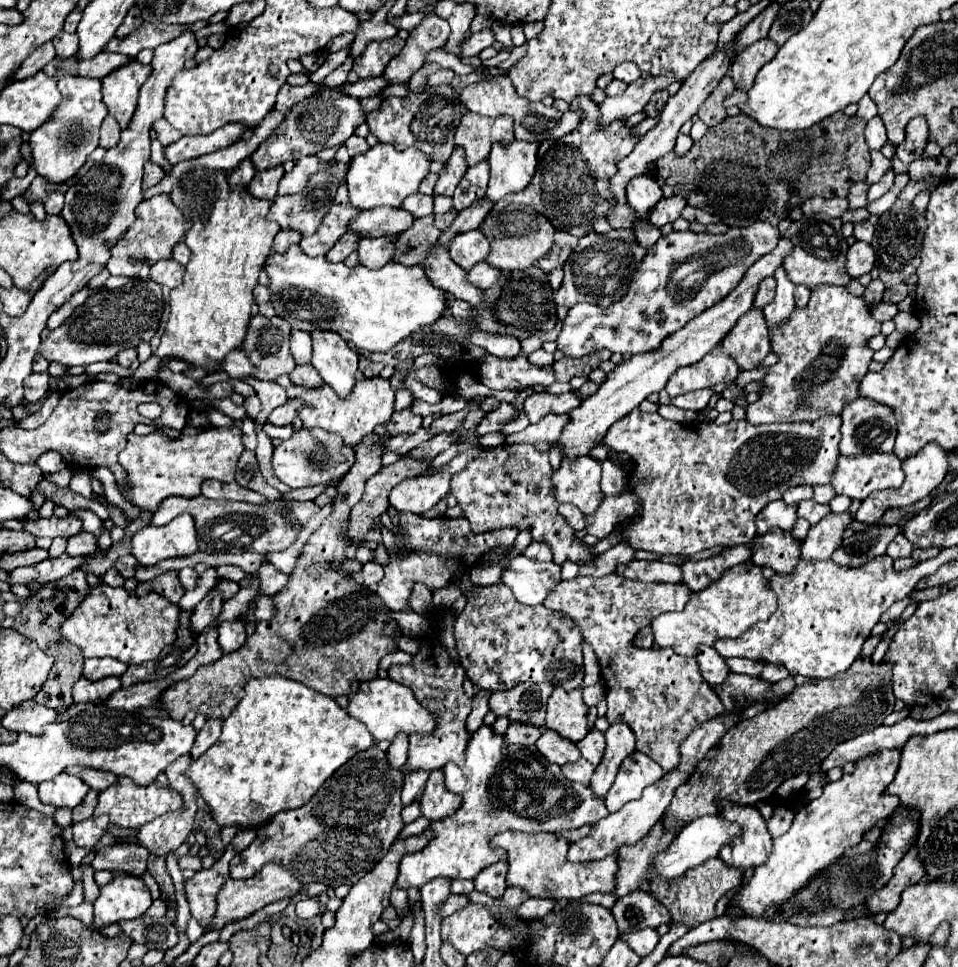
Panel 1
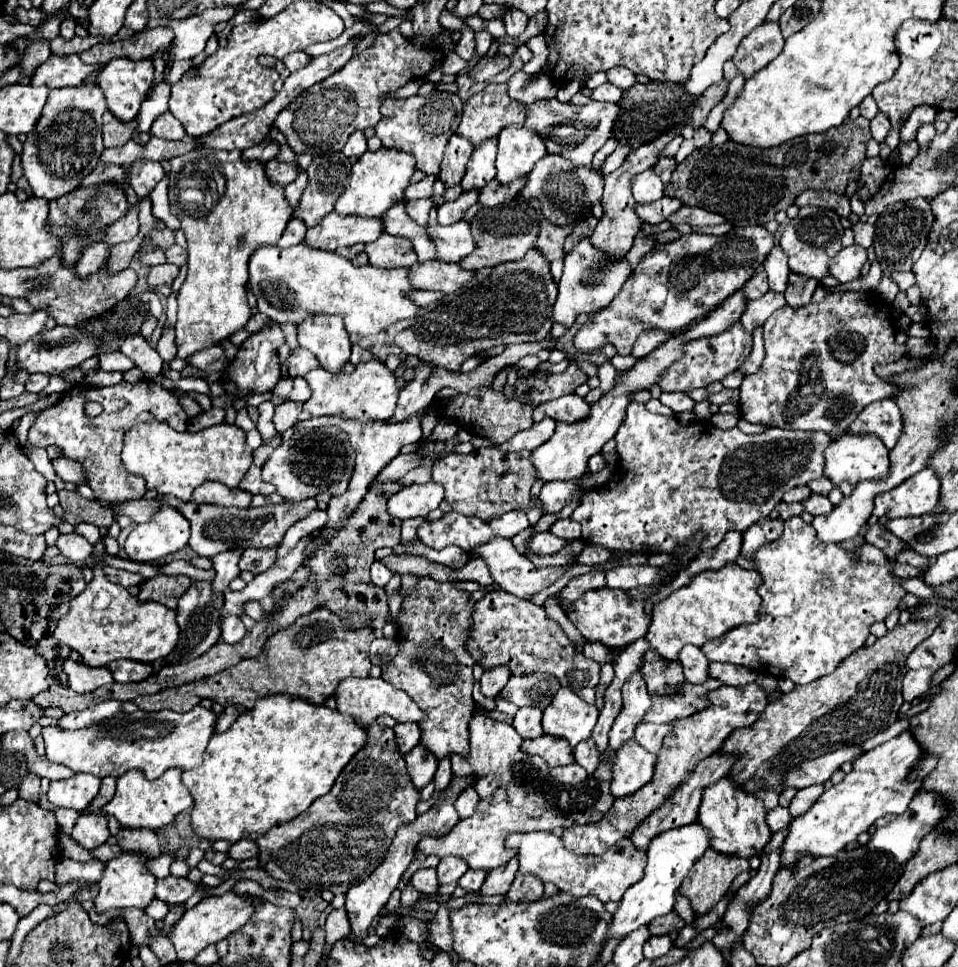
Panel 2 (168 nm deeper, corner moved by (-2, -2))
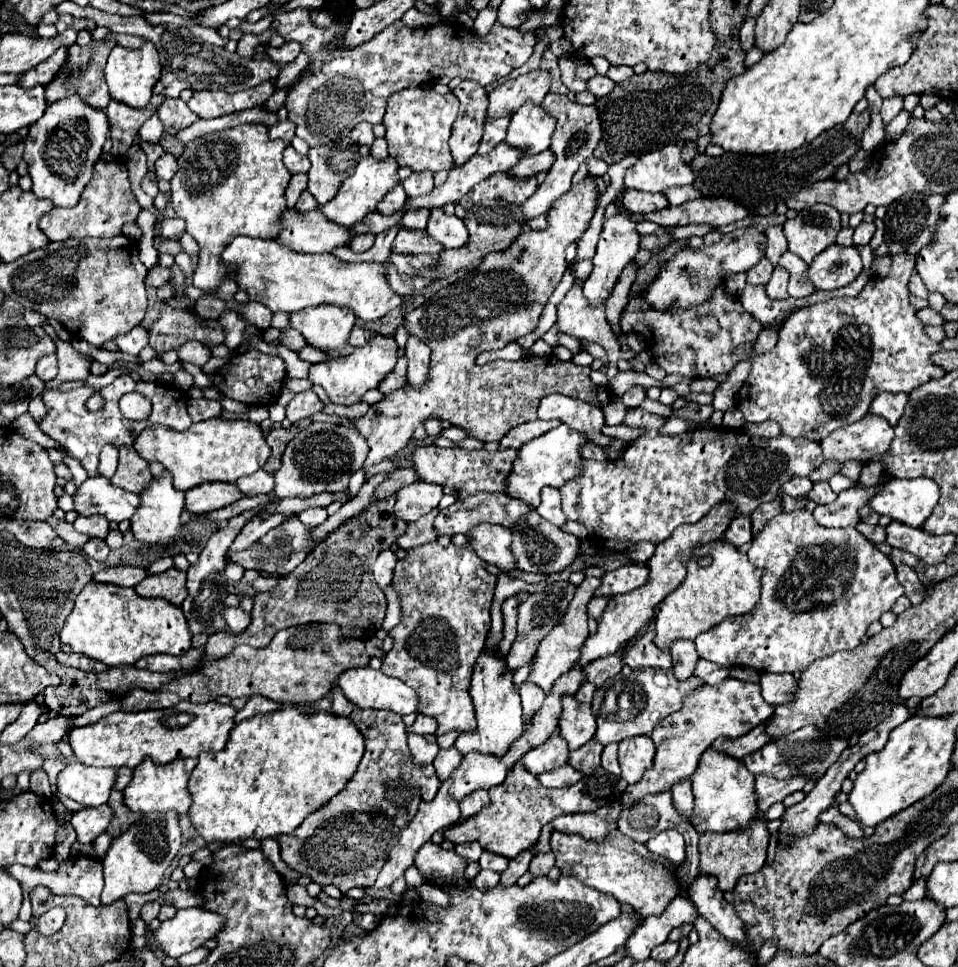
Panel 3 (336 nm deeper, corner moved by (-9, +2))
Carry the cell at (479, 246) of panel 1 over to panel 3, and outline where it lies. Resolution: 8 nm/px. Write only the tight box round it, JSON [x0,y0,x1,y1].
[426,209,468,249]

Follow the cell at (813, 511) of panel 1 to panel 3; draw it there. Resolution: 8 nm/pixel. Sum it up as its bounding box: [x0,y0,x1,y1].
[806,481,836,503]

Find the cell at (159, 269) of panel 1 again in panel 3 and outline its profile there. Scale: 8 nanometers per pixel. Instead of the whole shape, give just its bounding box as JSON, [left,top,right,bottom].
[144,265,170,287]

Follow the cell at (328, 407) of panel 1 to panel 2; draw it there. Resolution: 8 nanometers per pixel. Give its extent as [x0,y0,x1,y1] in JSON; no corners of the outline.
[303,361,399,423]

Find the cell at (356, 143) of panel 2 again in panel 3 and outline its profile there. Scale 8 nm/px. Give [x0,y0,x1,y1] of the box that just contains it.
[350,123,374,145]

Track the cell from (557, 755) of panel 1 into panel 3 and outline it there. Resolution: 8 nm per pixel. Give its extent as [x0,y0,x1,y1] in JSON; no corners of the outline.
[520,735,568,775]

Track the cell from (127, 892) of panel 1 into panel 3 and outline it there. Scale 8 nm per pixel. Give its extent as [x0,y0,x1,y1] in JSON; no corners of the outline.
[102,811,180,905]

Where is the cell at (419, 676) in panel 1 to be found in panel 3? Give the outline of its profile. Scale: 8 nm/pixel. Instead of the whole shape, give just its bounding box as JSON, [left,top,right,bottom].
[382,543,498,735]

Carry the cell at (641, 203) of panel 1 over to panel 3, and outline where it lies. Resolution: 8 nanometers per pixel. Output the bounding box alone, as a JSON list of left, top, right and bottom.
[626,145,694,193]

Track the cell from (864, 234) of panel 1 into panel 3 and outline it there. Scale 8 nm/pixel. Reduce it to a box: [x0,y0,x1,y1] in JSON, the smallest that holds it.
[854,223,876,245]

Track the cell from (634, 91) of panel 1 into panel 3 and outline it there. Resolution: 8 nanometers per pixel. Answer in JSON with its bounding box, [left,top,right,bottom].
[520,93,602,221]

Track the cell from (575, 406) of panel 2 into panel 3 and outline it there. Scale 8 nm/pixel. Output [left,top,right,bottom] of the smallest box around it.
[538,395,610,445]

